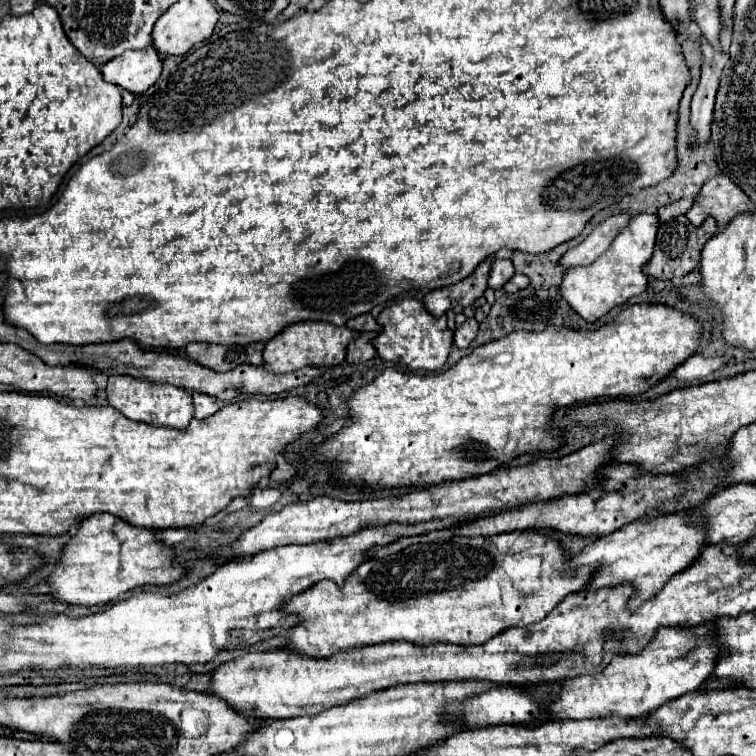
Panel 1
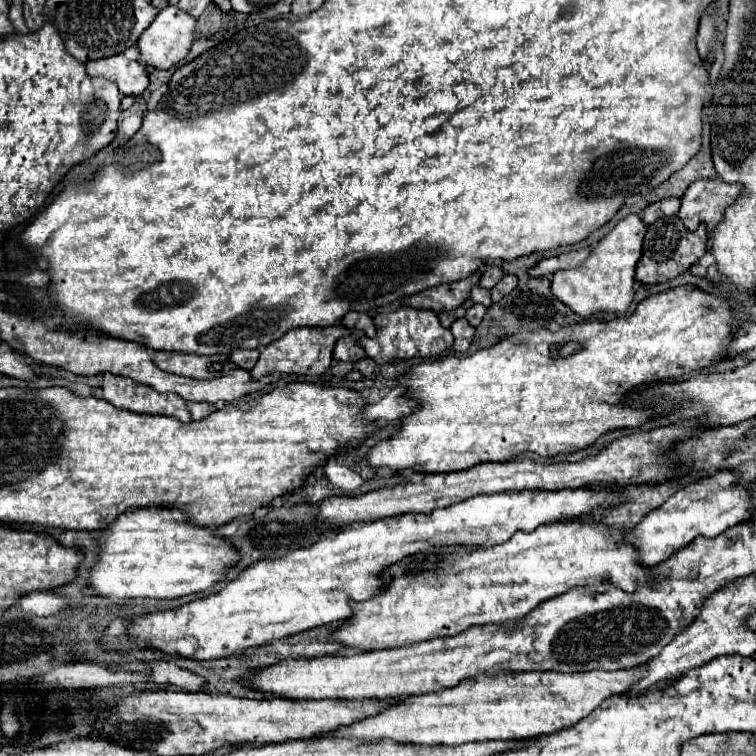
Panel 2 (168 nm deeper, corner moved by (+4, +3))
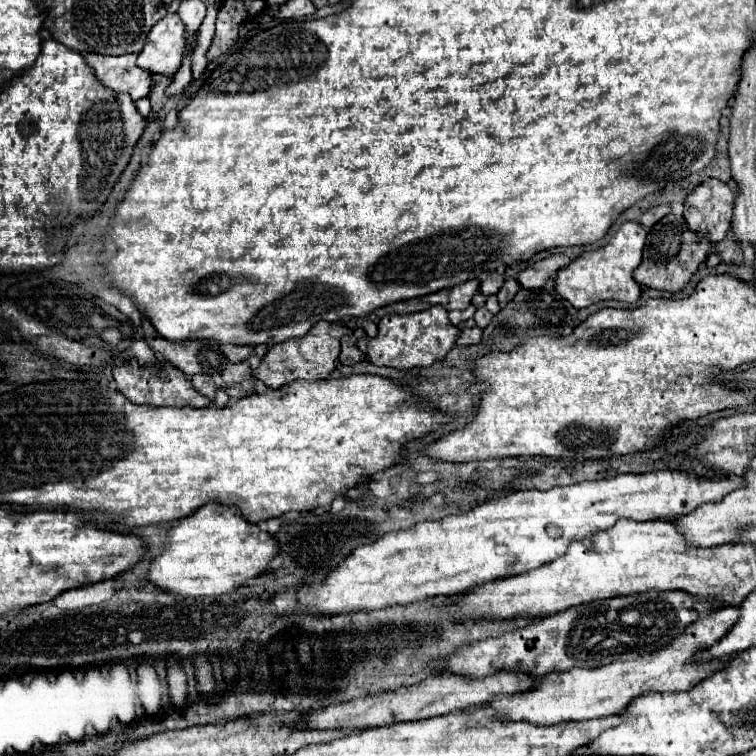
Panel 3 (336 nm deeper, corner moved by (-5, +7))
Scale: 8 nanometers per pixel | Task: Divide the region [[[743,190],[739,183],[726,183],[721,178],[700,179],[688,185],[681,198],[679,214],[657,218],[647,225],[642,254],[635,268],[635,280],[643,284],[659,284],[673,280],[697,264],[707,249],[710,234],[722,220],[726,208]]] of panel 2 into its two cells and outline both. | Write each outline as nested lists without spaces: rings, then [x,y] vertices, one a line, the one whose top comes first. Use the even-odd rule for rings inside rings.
[[[719,177],[694,181],[682,196],[677,215],[686,230],[692,232],[698,226],[706,225],[711,234],[722,220],[726,208],[736,201],[742,190],[739,183],[726,183]]]
[[[678,215],[657,218],[652,225],[647,225],[642,254],[635,268],[635,280],[646,285],[659,284],[689,271],[706,252],[709,237],[706,225],[700,225],[696,231],[690,232]]]

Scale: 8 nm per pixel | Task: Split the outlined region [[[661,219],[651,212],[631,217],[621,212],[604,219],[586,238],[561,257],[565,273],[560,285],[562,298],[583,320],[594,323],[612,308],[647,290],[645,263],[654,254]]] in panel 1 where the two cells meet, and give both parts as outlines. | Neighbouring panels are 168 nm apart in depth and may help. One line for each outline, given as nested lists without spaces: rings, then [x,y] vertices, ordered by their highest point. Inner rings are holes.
[[[625,212],[604,219],[586,238],[561,257],[560,265],[564,270],[572,267],[589,265],[602,253],[606,252],[618,233],[629,225],[631,215]]]
[[[651,212],[639,213],[631,217],[629,225],[614,238],[606,252],[589,265],[577,266],[565,270],[560,285],[562,298],[583,320],[594,323],[606,315],[612,308],[626,303],[634,296],[647,290],[645,263],[654,254],[656,236],[661,219]]]

